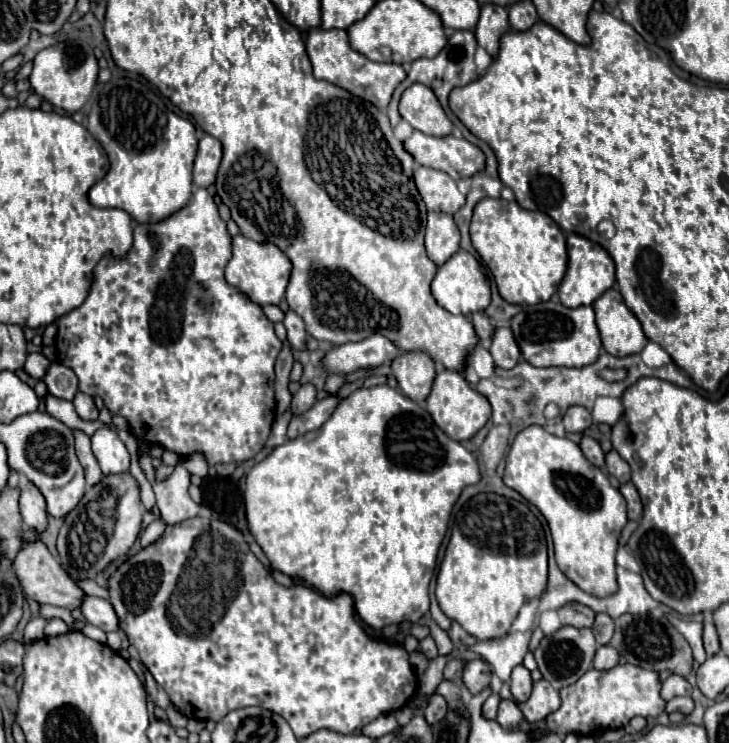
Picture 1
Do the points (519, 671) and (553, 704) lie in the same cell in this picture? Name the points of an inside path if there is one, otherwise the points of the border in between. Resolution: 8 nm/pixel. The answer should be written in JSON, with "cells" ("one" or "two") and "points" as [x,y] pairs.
{"cells":"two","points":[[518,704],[524,703],[531,696],[534,682]]}

